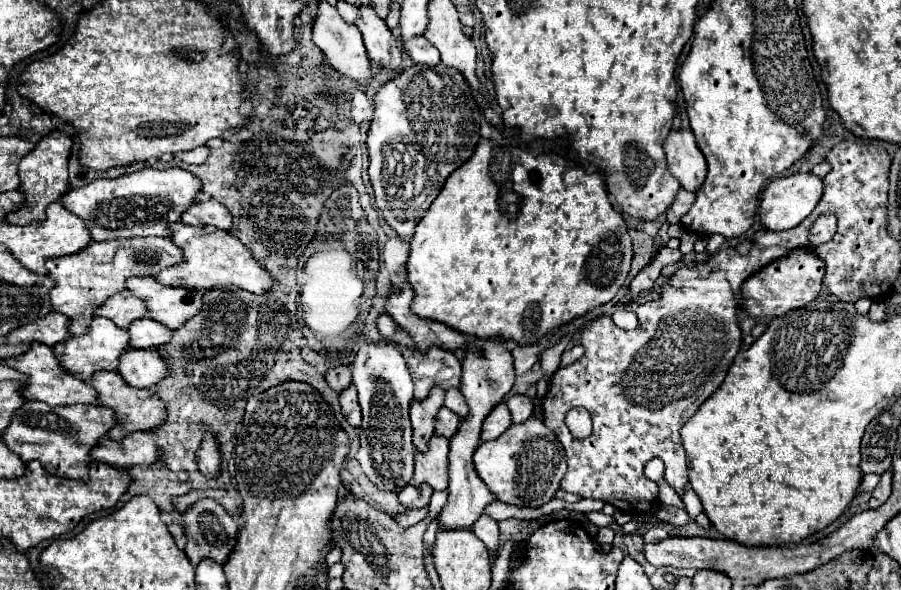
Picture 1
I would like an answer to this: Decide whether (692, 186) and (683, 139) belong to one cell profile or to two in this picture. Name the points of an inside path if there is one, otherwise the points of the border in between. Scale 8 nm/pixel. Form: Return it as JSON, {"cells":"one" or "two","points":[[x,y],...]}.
{"cells":"one","points":[[685,162]]}

